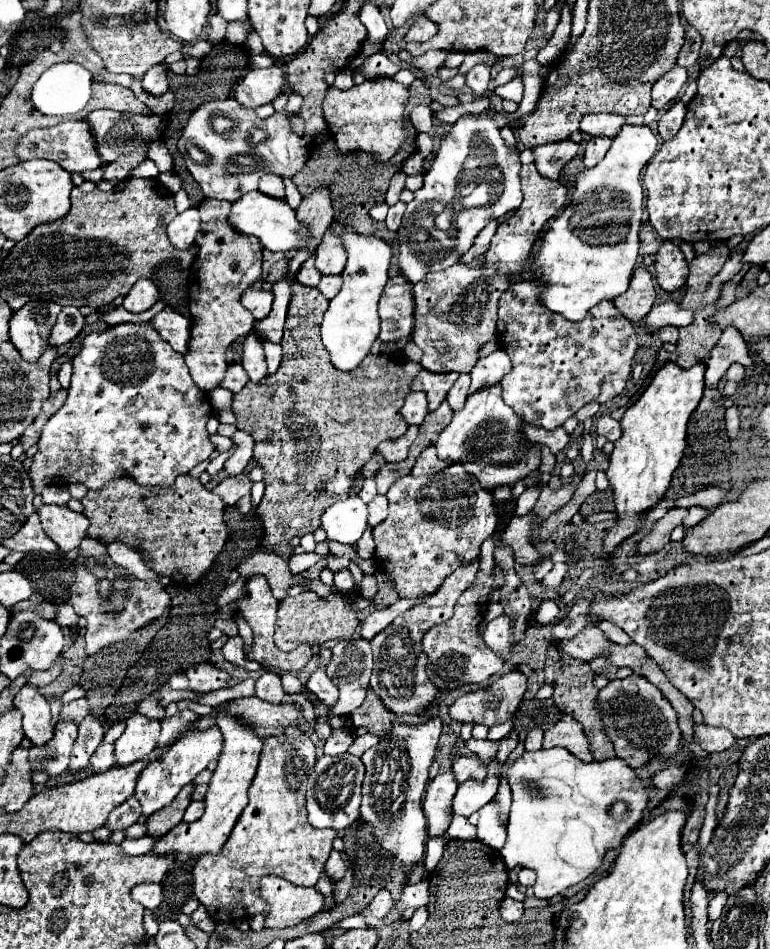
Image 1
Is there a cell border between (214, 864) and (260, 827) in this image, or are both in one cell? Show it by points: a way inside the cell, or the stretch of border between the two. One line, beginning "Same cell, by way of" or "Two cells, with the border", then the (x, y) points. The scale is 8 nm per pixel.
Same cell, by way of (247, 857)

